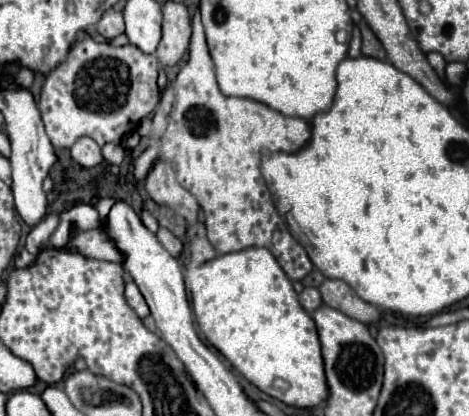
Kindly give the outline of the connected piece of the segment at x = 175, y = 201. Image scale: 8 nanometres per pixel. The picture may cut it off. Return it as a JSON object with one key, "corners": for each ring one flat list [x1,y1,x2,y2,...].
{"corners":[[170,161,154,163,154,167,146,175,146,191,154,203,174,209,188,223,198,221,198,201,192,193,182,189]]}

